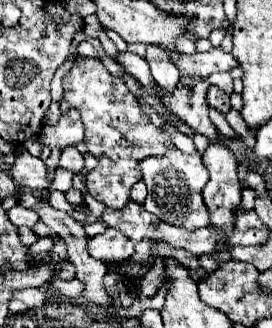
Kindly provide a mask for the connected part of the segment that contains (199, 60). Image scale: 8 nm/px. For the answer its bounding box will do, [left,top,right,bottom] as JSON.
[169,48,239,78]

